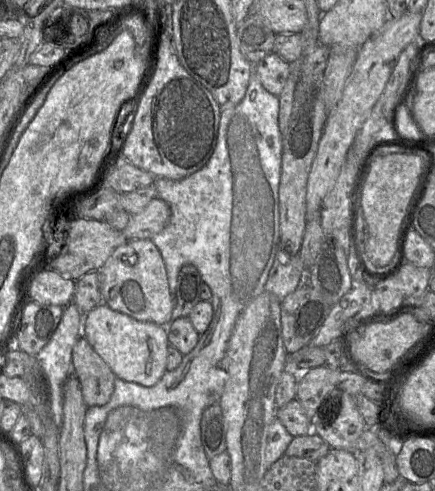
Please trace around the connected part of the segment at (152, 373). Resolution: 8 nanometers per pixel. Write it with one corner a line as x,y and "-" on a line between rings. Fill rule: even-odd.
101,303
85,315
84,337
115,376
124,381
151,387
167,371
170,344
166,326
138,321

